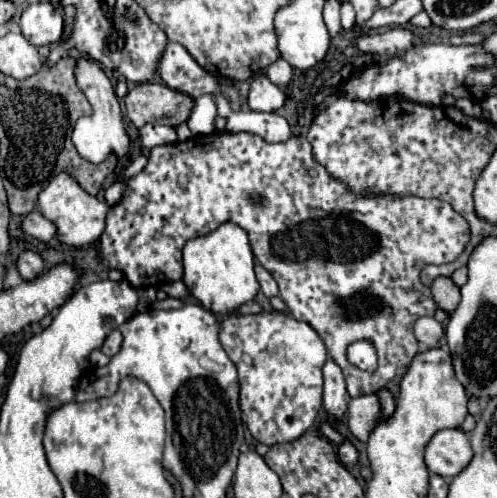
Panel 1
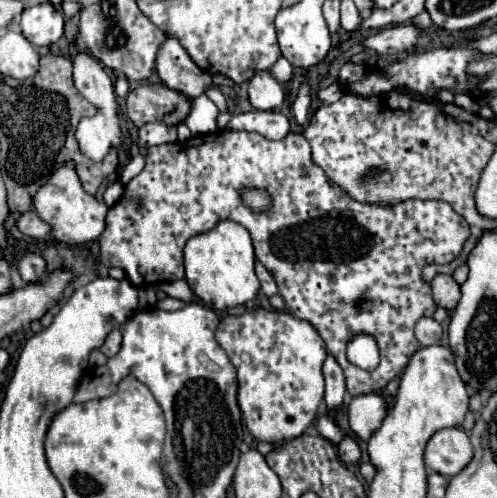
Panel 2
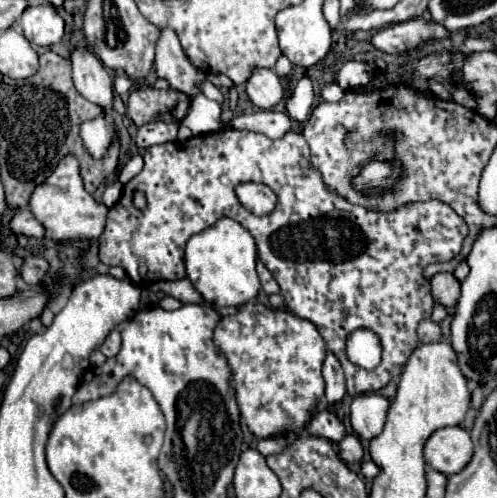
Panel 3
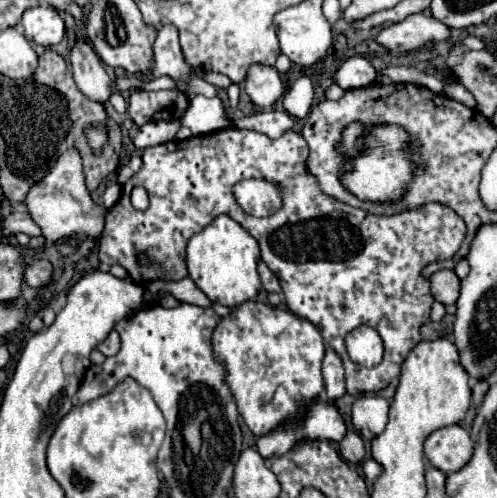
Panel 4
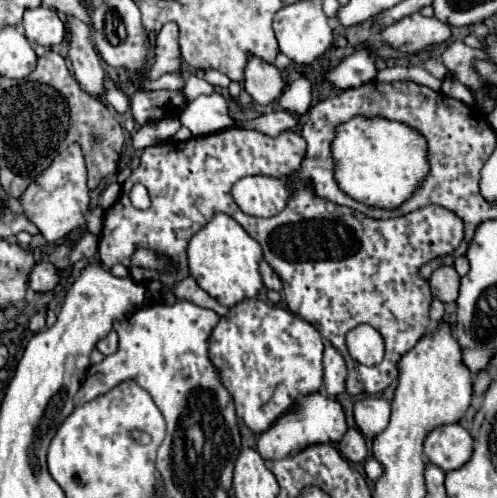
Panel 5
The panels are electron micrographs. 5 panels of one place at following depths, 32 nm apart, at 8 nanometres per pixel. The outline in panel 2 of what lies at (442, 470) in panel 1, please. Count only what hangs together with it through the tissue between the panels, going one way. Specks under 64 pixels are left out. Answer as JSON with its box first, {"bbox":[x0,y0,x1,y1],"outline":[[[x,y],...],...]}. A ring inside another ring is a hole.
{"bbox":[424,428,472,478],"outline":[[[442,428],[428,440],[424,460],[430,470],[450,478],[472,460],[472,442],[462,428]]]}

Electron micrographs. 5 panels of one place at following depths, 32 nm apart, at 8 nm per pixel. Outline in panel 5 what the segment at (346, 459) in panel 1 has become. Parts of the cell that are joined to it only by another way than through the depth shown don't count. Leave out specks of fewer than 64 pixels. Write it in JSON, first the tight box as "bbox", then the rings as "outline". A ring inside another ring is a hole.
{"bbox":[338,428,368,462],"outline":[[[348,428],[344,438],[340,440],[338,448],[340,448],[342,456],[348,458],[350,462],[362,462],[366,458],[366,454],[368,454],[364,436],[362,436],[362,432],[358,428]]]}

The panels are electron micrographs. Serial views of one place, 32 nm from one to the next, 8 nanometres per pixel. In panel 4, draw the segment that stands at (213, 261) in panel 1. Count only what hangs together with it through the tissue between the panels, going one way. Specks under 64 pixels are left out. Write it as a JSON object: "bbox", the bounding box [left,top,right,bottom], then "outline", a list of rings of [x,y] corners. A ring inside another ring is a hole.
{"bbox":[186,216,260,308],"outline":[[[218,216],[208,228],[194,234],[186,248],[186,264],[190,278],[196,286],[212,300],[220,302],[228,308],[252,300],[260,290],[260,276],[258,276],[258,260],[260,260],[260,246],[258,242],[230,216]]]}

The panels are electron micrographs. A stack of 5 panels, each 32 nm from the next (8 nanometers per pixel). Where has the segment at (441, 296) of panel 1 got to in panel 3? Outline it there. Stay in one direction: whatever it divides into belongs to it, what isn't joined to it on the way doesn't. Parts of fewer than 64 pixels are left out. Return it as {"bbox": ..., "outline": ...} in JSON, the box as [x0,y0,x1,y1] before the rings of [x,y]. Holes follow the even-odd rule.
{"bbox":[430,272,460,306],"outline":[[[438,272],[430,280],[432,284],[432,296],[442,306],[456,306],[456,300],[460,298],[460,282],[452,272]]]}

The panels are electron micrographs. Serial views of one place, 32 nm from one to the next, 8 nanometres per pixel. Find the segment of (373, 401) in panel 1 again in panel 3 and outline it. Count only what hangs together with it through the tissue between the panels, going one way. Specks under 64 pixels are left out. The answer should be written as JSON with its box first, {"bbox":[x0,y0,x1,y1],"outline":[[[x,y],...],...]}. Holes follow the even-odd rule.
{"bbox":[350,394,390,440],"outline":[[[364,394],[354,398],[350,406],[350,422],[362,440],[372,440],[386,424],[390,402],[378,394]]]}

